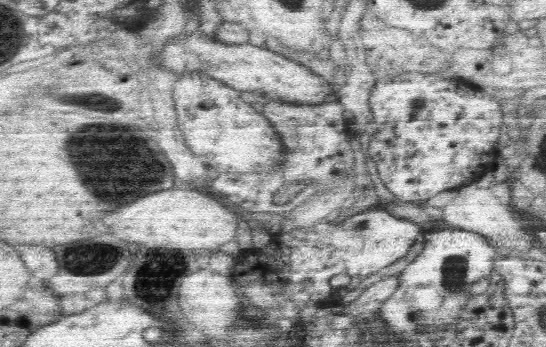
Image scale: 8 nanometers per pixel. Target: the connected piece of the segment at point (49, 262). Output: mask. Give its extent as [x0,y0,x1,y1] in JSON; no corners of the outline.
[16,244,59,278]

